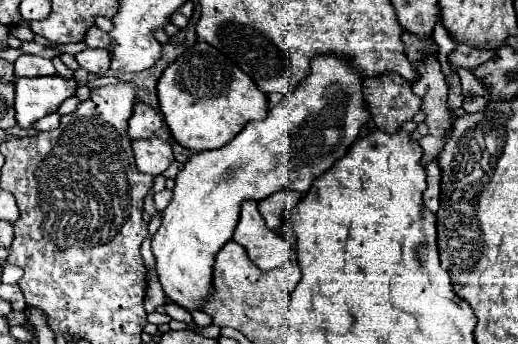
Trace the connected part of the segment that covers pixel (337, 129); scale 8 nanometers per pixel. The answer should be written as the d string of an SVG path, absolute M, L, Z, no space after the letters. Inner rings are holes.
M322 53L310 61L310 75L298 83L292 95L270 109L266 119L246 123L246 127L220 149L194 153L176 175L174 197L162 211L162 225L152 239L156 271L166 297L188 311L200 309L212 287L210 279L214 257L232 239L238 225L240 203L262 201L278 189L294 189L298 193L308 191L312 179L322 175L338 157L346 153L368 121L370 113L362 101L362 75L350 67L348 59L342 59L336 53Z

